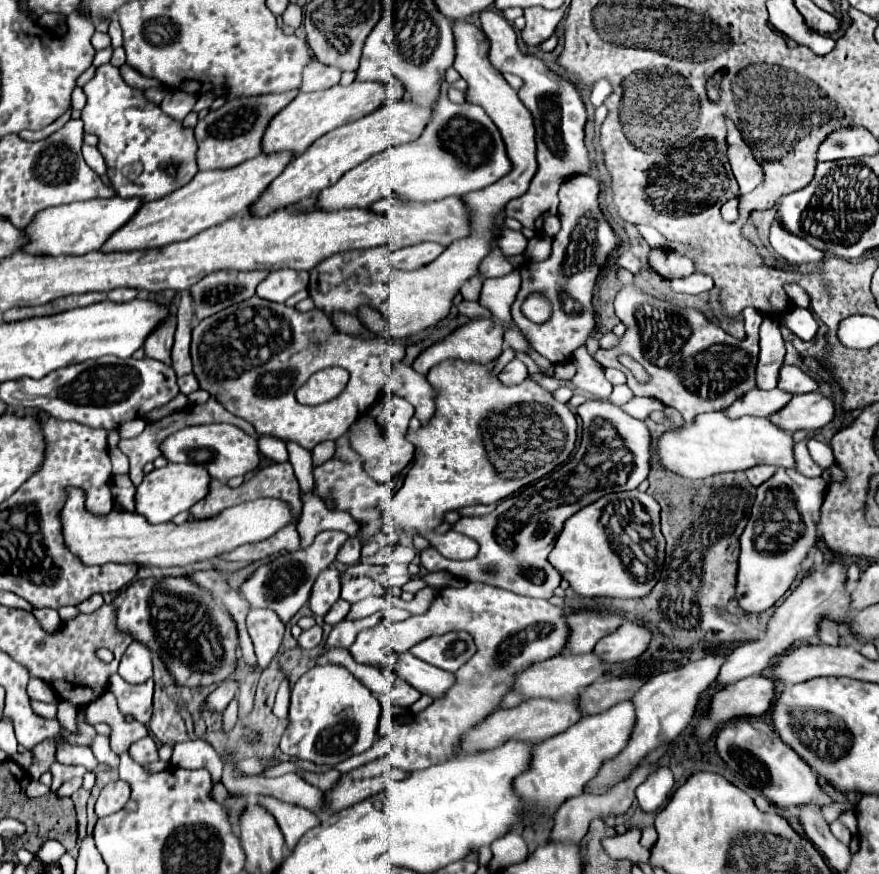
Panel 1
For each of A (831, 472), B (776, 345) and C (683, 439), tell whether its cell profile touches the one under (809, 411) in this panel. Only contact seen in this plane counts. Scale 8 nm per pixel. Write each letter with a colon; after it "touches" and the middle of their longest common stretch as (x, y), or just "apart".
A: apart
B: apart
C: touches (780, 426)

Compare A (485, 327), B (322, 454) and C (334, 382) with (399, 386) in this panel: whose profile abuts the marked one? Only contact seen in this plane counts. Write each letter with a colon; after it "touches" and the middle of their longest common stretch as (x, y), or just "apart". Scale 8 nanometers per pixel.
A: touches (417, 370)
B: apart
C: apart

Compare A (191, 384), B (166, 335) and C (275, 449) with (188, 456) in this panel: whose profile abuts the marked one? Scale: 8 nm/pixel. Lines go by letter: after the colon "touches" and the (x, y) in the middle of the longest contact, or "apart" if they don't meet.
A: apart
B: apart
C: touches (257, 448)

